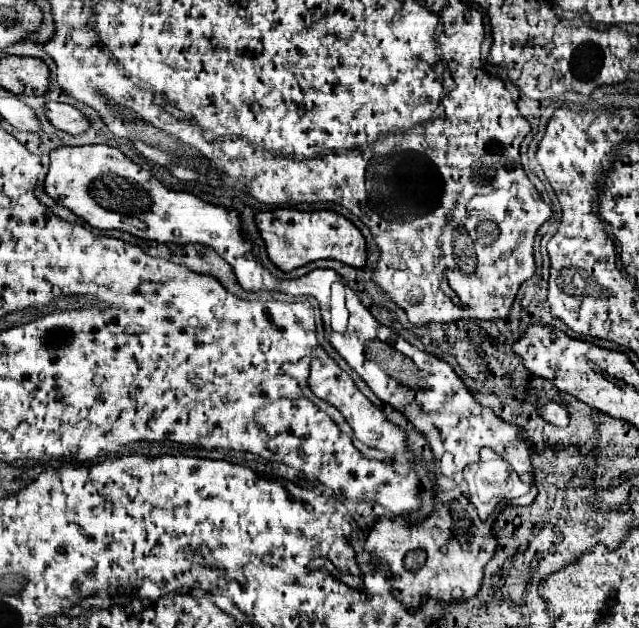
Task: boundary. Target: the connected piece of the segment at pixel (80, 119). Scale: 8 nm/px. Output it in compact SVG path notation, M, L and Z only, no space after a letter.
M46 103L44 113L48 117L48 121L60 129L66 131L70 135L78 135L82 131L88 129L88 119L72 105L64 105L64 103Z

